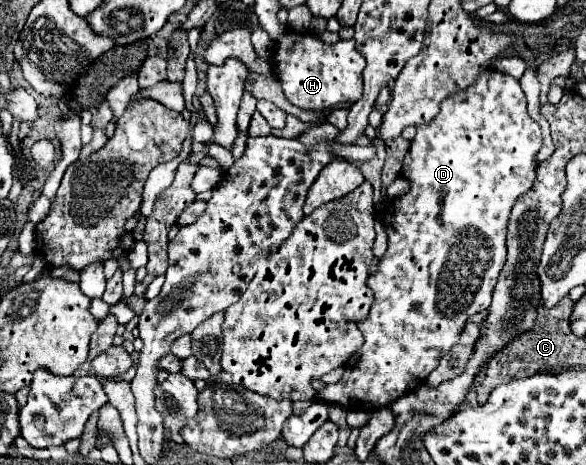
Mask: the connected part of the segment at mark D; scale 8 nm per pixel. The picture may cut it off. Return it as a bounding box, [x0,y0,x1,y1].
[314,68,542,412]

